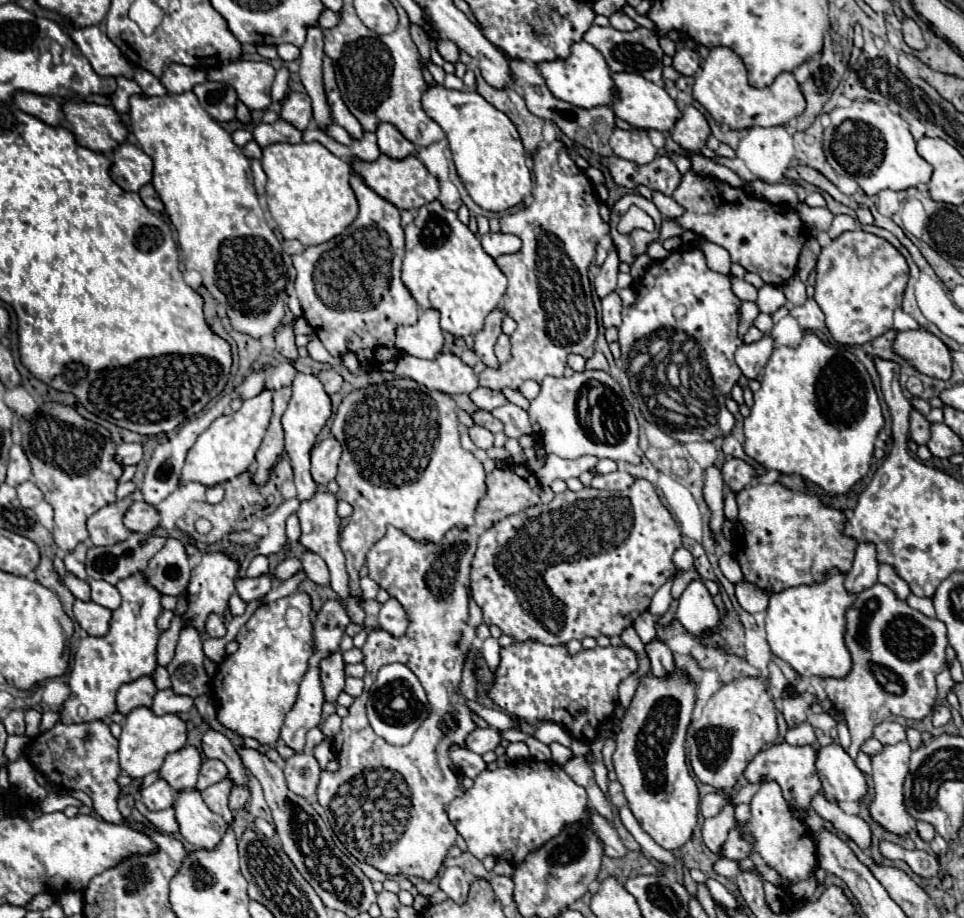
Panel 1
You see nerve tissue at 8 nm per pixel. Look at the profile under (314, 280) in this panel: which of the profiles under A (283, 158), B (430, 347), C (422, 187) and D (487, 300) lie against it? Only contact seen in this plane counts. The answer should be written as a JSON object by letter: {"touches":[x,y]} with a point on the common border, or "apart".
{"A":{"touches":[350,223]},"B":{"touches":[401,326]},"C":{"touches":[375,190]},"D":{"touches":[401,273]}}

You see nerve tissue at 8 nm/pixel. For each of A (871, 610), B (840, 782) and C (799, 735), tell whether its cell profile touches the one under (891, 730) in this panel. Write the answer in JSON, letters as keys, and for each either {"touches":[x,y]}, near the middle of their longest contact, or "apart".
{"A":{"touches":[885,720]},"B":"apart","C":"apart"}

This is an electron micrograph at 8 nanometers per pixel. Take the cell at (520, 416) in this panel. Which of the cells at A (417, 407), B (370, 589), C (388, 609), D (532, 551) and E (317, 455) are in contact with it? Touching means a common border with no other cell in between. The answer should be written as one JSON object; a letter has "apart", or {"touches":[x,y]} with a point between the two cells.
{"A":"apart","B":"apart","C":"apart","D":"apart","E":"apart"}

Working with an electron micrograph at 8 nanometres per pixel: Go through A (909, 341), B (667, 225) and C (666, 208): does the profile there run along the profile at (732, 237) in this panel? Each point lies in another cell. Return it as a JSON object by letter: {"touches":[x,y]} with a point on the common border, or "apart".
{"A":"apart","B":{"touches":[679,225]},"C":{"touches":[678,204]}}

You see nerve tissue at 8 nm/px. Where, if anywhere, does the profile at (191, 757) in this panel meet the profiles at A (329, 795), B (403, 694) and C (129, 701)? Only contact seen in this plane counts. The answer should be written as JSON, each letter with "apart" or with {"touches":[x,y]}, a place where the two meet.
{"A":"apart","B":"apart","C":"apart"}

